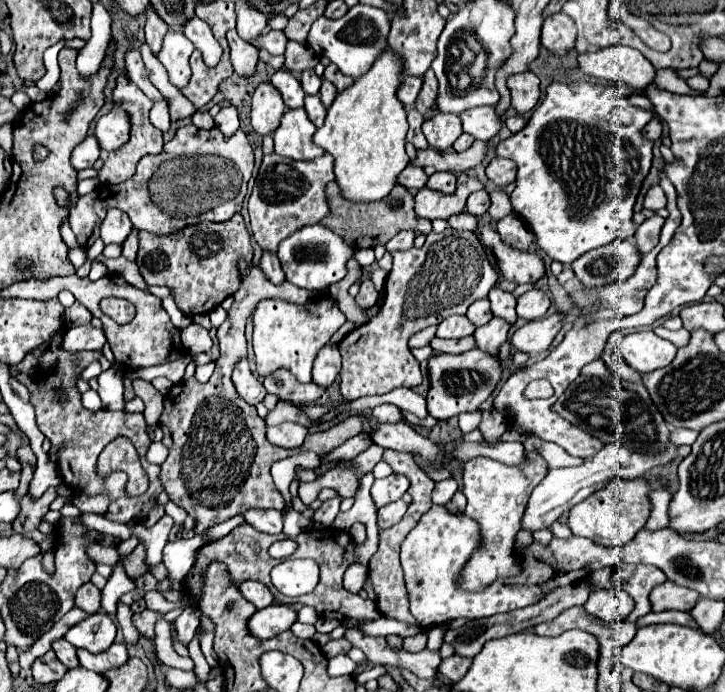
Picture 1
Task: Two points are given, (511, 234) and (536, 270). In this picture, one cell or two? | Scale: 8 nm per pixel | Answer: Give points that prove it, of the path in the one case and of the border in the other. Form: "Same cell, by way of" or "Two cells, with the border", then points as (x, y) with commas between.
Two cells, with the border (496, 228), (505, 245), (510, 245), (515, 249), (522, 249), (523, 251), (534, 249)

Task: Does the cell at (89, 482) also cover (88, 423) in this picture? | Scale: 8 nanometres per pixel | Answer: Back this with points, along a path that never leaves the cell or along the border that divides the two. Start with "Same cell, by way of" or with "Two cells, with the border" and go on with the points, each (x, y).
Same cell, by way of (78, 452)

